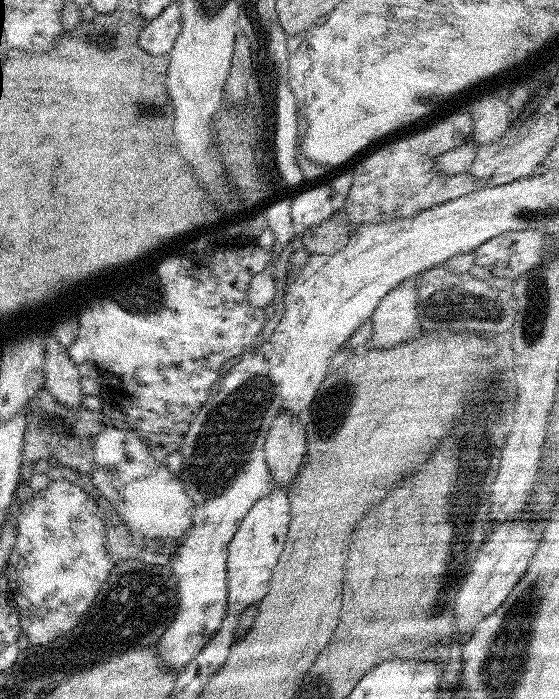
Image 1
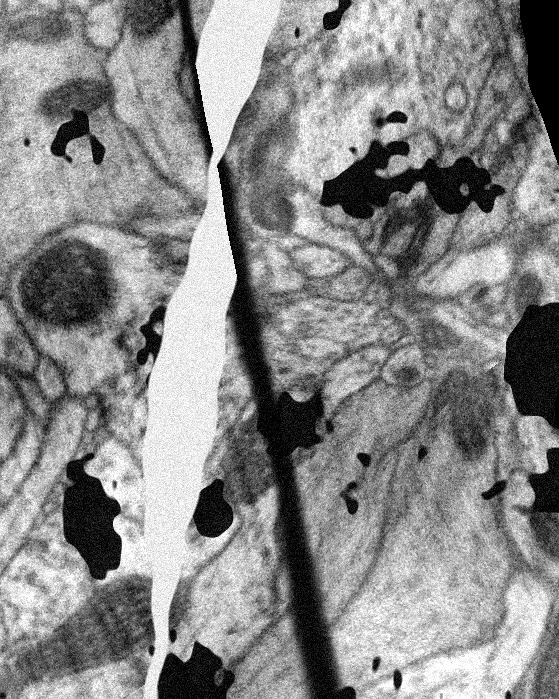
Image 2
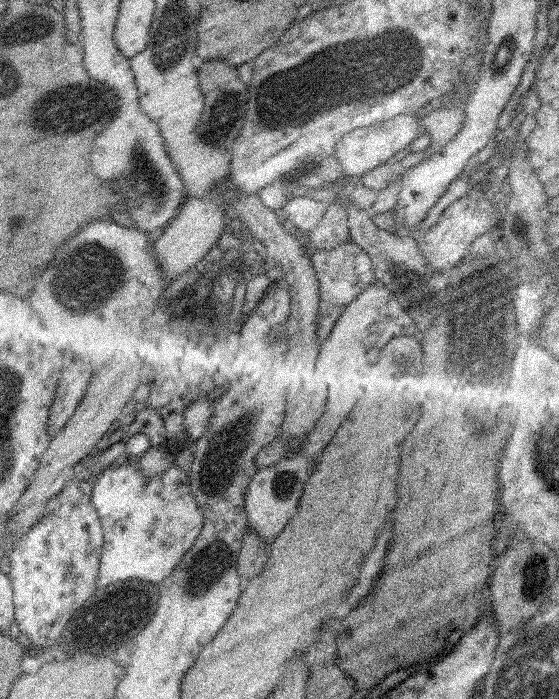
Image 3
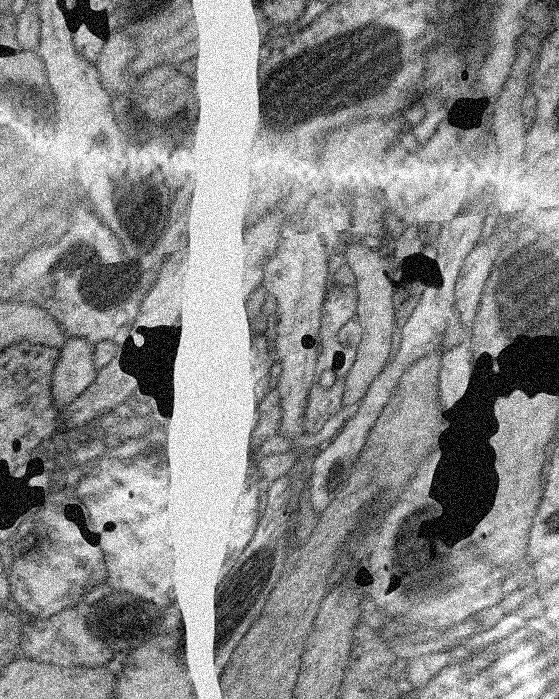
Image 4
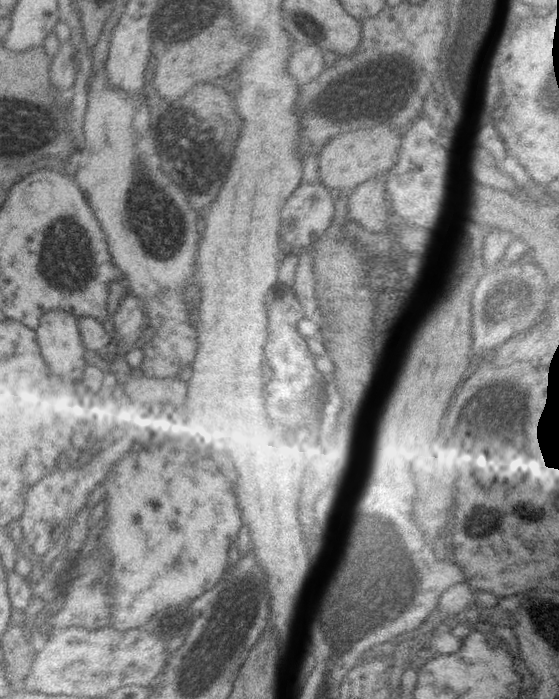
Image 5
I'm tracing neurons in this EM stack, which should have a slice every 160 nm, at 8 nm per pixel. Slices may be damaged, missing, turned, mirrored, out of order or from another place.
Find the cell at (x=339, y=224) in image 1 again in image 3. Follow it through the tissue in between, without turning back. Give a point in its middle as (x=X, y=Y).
(x=333, y=232)

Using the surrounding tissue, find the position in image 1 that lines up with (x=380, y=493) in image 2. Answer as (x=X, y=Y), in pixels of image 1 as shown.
(x=349, y=512)

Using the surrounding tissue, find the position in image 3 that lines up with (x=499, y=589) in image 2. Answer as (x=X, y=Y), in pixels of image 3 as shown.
(x=468, y=604)

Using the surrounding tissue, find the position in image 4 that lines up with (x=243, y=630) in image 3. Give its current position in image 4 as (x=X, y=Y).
(x=273, y=632)

